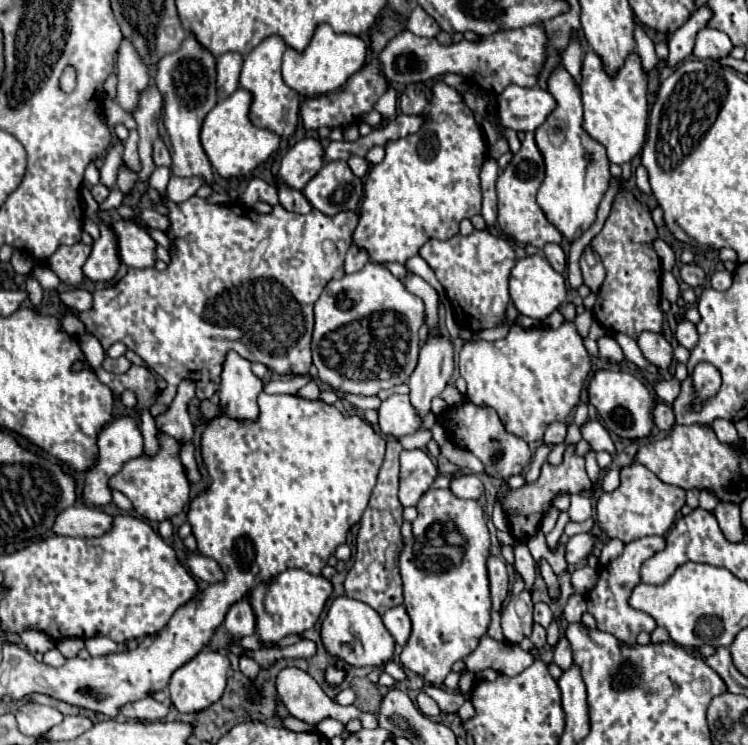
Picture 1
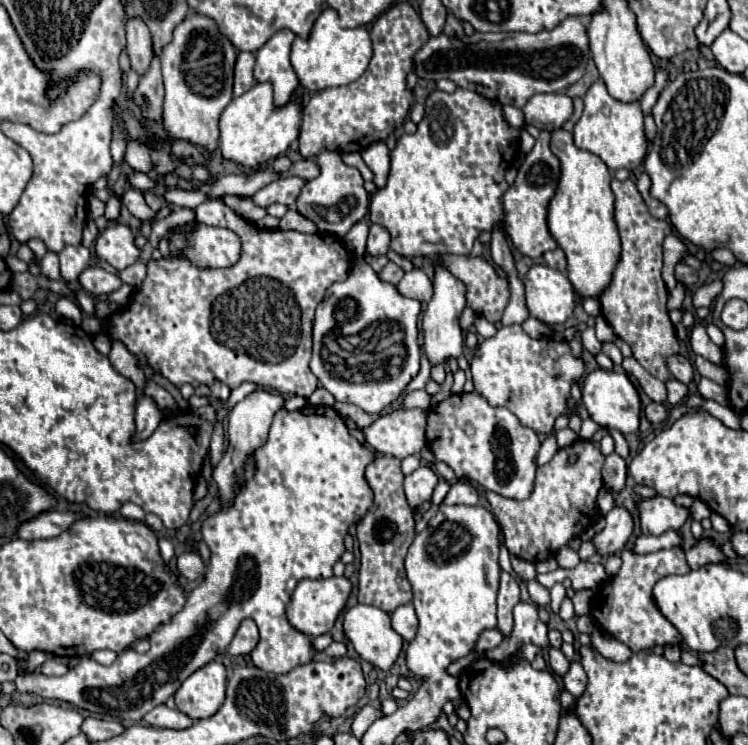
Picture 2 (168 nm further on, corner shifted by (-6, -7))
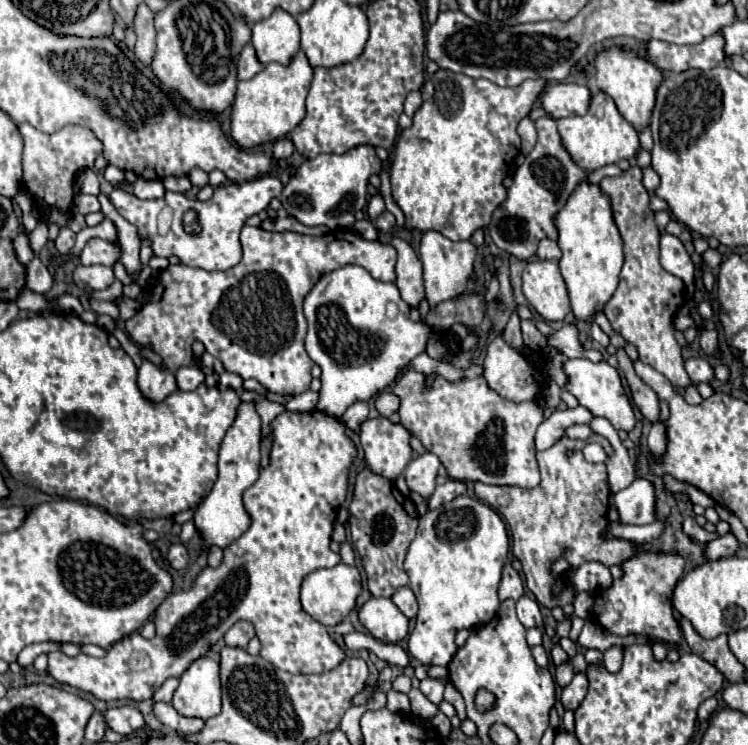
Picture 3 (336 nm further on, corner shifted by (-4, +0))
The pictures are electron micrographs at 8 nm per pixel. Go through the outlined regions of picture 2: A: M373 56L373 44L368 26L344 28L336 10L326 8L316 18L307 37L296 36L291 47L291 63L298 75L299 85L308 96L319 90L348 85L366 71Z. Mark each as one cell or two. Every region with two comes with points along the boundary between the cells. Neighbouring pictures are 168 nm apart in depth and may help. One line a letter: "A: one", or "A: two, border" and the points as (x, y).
A: one

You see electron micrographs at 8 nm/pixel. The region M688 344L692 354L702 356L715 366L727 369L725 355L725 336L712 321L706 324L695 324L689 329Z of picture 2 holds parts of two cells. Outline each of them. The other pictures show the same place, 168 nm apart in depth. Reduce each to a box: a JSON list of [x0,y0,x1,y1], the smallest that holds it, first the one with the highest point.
[[705,321,725,348],[688,324,727,369]]

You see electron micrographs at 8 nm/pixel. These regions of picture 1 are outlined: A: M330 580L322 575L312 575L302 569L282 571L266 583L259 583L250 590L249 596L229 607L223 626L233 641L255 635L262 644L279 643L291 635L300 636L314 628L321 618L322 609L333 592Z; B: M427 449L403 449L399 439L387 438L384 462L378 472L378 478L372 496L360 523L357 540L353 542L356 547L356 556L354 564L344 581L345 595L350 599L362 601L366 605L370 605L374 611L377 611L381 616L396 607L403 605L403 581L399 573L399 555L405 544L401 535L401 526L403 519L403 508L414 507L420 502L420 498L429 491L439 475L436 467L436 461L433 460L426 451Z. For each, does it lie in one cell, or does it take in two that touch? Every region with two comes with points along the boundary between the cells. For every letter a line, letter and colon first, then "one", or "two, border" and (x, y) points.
A: two, border (247, 598), (246, 600), (253, 611), (255, 619), (255, 634)
B: two, border (403, 449), (398, 455), (397, 492), (397, 499), (402, 508)

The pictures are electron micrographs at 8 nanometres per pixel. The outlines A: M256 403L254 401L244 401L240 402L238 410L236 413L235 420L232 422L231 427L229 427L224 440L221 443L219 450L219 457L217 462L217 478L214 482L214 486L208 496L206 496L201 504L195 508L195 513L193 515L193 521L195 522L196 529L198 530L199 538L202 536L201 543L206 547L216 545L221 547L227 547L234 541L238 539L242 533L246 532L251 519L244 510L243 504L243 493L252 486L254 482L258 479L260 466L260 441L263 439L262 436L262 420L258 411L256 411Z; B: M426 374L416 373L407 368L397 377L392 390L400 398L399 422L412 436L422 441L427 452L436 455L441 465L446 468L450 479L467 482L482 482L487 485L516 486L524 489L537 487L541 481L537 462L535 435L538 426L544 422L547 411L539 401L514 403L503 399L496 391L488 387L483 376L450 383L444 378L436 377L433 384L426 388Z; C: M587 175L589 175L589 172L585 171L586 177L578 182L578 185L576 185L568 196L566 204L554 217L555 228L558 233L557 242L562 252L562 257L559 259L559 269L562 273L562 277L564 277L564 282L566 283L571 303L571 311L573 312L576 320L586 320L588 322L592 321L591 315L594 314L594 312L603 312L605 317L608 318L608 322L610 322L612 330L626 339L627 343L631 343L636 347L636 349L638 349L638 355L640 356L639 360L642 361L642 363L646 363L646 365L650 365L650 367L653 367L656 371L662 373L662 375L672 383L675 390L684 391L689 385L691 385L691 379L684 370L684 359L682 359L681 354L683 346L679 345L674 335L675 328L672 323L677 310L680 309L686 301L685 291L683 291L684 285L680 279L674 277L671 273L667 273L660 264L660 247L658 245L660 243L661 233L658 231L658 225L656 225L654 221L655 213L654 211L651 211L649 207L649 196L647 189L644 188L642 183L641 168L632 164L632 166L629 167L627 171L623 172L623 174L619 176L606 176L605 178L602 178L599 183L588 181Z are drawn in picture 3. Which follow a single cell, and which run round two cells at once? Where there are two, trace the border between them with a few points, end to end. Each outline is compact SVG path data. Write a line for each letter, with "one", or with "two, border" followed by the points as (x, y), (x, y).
A: one
B: one
C: two, border (599, 183), (599, 187), (610, 202), (624, 255), (617, 287), (602, 307), (603, 311)

